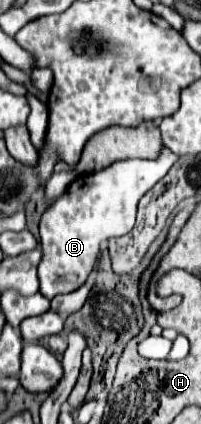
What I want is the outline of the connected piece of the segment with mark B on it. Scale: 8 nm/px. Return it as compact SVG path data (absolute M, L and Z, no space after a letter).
M162 147L156 159L120 159L100 171L82 173L70 183L64 195L60 195L40 219L42 261L38 265L38 281L44 297L52 299L84 285L96 265L102 241L132 231L140 197L168 173L176 159L176 153Z

